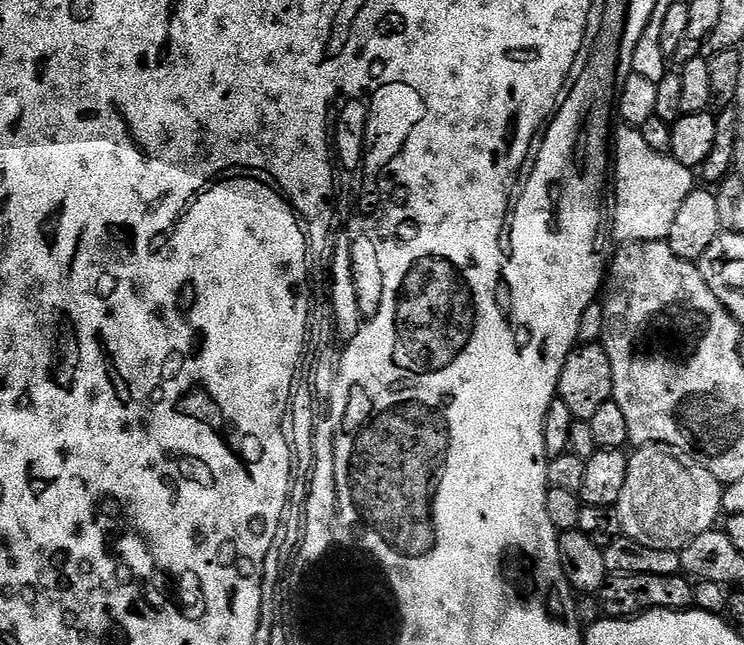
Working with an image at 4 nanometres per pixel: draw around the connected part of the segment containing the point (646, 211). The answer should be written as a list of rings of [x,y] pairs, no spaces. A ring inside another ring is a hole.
[[[622,124],[615,129],[612,148],[614,151],[614,196],[616,192],[616,206],[612,208],[610,232],[613,241],[623,245],[642,241],[665,241],[679,207],[694,190],[695,173],[690,168],[682,166],[671,155],[664,156],[650,150],[650,146],[643,141],[639,129],[633,125]]]

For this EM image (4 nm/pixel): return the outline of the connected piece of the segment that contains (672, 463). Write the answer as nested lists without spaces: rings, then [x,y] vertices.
[[[645,444],[635,451],[629,455],[626,486],[615,506],[623,535],[634,538],[634,542],[642,542],[642,546],[650,546],[650,550],[679,552],[694,542],[698,534],[713,531],[717,527],[724,506],[724,488],[720,480],[706,470],[706,466],[699,464],[686,450],[678,450],[678,446],[669,444]]]

